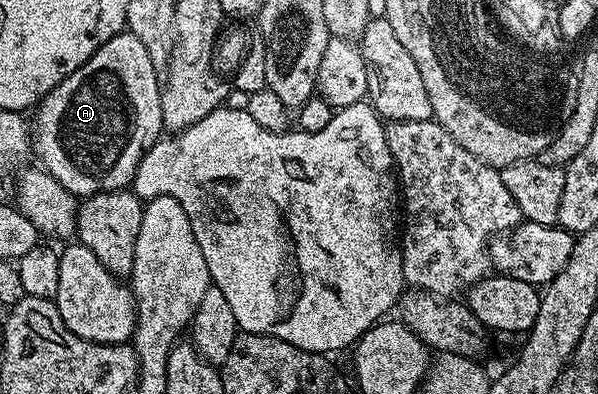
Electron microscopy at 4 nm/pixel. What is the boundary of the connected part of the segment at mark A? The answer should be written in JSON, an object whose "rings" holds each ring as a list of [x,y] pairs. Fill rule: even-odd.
{"rings":[[[128,30],[121,32],[115,38],[111,38],[106,44],[99,46],[99,50],[95,50],[95,54],[87,62],[83,62],[83,66],[76,68],[70,76],[59,82],[59,86],[55,86],[46,96],[42,96],[36,105],[37,124],[35,120],[31,128],[31,148],[35,156],[41,159],[38,160],[40,167],[52,174],[68,192],[73,193],[78,198],[88,198],[100,192],[119,192],[128,189],[133,183],[133,175],[145,151],[156,140],[162,139],[163,129],[165,128],[163,106],[161,105],[162,87],[163,84],[159,79],[159,74],[155,70],[150,56],[147,55],[143,42],[139,42],[139,38],[135,38],[132,32]]]}

